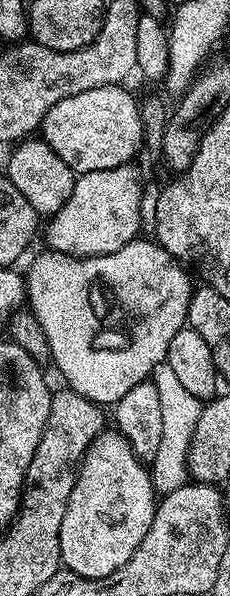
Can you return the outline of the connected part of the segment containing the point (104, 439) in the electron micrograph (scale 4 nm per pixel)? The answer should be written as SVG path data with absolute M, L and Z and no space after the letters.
M104 431L86 451L79 467L72 497L68 497L68 509L64 521L60 521L60 553L62 567L85 579L103 579L122 568L132 557L144 539L154 520L156 492L153 476L133 452L126 438L116 431Z

